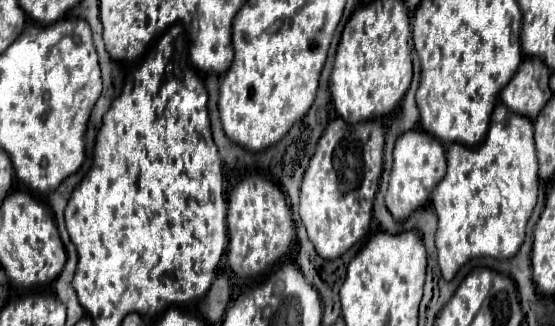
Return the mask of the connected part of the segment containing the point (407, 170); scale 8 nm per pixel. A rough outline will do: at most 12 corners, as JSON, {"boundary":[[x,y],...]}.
{"boundary":[[422,128],[394,146],[386,206],[396,220],[444,178],[444,144]]}

